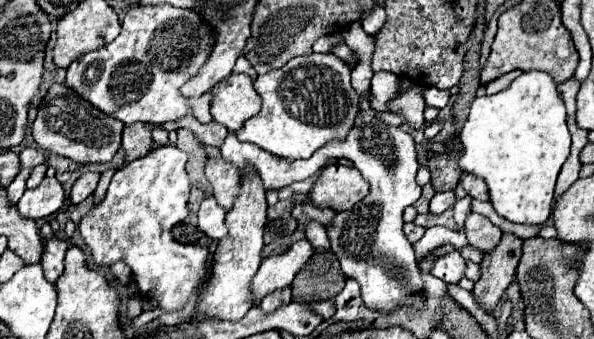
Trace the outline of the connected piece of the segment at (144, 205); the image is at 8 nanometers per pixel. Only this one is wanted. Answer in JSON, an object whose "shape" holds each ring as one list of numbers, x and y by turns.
{"shape":[[177,146,153,148,147,156,137,158,115,172,105,200,79,224,95,264,113,266,115,262,125,260,133,270,141,294,159,300,159,308,165,312,183,308,193,290,201,288,207,274,207,248,175,244,175,240,171,240,171,228,189,216,187,198,191,182,185,164,187,154]]}

